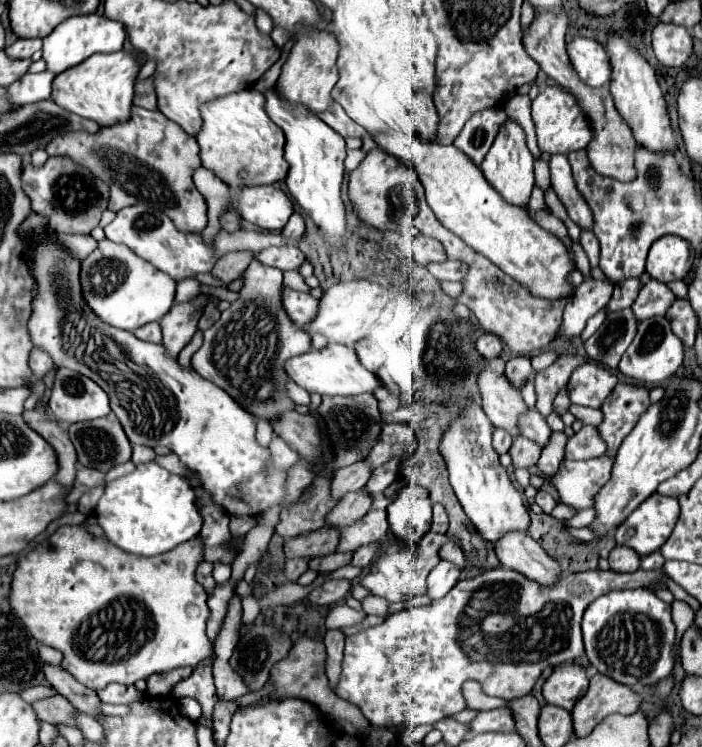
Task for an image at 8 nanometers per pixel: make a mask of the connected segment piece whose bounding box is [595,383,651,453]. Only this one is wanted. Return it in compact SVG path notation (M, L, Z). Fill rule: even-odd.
M629 383L615 385L611 395L601 405L603 423L595 427L611 453L619 449L625 435L633 429L635 419L639 419L649 403L651 401L647 387L637 387Z

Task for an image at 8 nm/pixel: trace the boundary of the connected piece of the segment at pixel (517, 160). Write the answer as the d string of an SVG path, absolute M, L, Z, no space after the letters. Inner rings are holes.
M507 121L505 127L501 127L495 143L491 145L489 153L485 155L483 163L481 163L481 171L485 175L485 179L489 181L489 185L509 203L515 207L525 209L531 197L531 191L535 187L535 177L533 177L533 155L529 153L527 145L525 145L525 133L523 129L515 123L515 121Z

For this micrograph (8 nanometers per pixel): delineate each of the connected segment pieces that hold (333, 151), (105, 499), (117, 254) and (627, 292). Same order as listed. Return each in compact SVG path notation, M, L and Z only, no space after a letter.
M265 89L265 113L275 121L285 133L285 161L289 163L287 187L303 211L315 221L323 231L323 237L329 245L341 245L345 241L345 205L341 201L341 183L343 183L343 161L345 161L345 141L319 117L307 111L303 105L287 103L277 89Z
M171 473L129 475L105 485L105 493L95 509L97 523L105 535L121 549L137 555L159 555L179 543L193 539L203 525L199 507L195 505L195 491L185 477Z
M109 239L99 241L97 251L93 251L81 267L81 287L89 307L93 307L105 323L127 331L159 321L175 301L175 285L177 283L167 273L155 269L127 245L113 243Z
M639 277L625 279L623 283L617 283L615 285L615 291L613 291L613 297L611 297L609 305L607 305L607 309L609 311L621 311L625 307L631 307L633 305L633 299L637 299L641 287L643 287L643 283L639 281Z

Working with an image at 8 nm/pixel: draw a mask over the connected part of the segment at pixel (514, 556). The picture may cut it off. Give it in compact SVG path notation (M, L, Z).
M527 533L505 535L505 539L501 539L501 543L495 543L493 547L503 567L513 569L527 579L537 581L539 585L553 587L563 575L561 565L553 557L549 557L547 551Z

